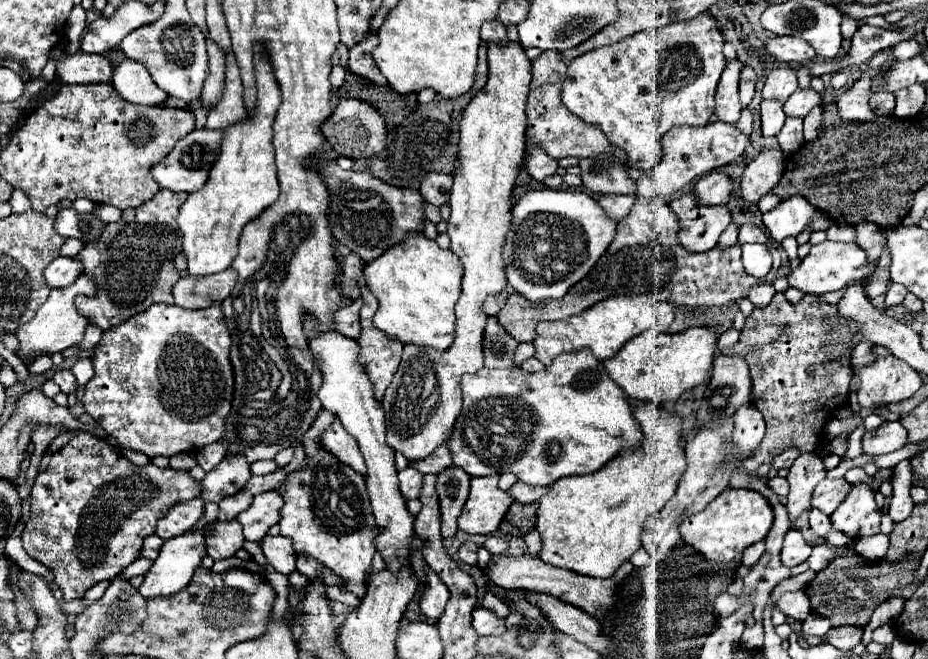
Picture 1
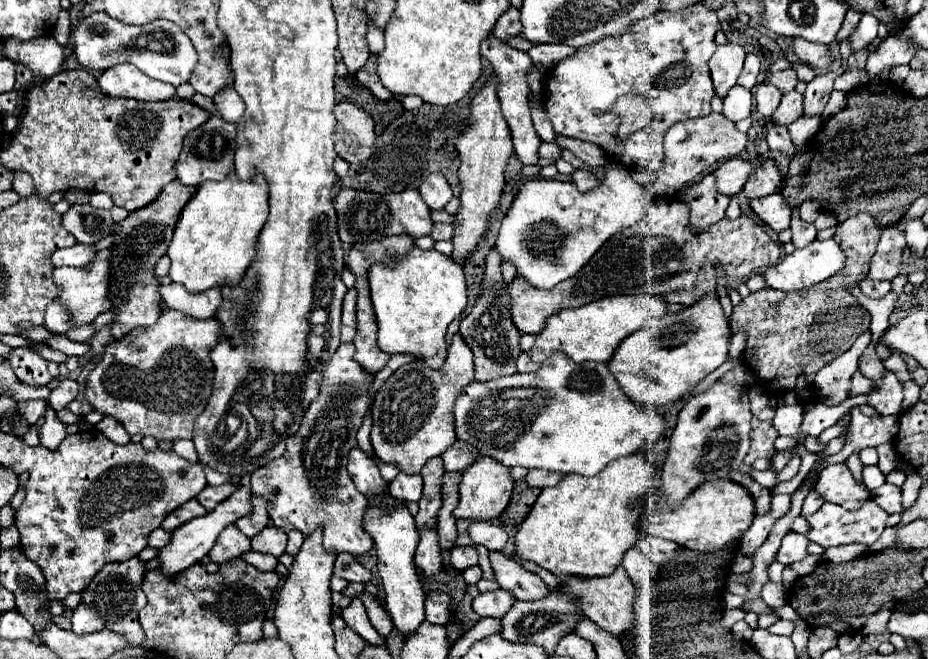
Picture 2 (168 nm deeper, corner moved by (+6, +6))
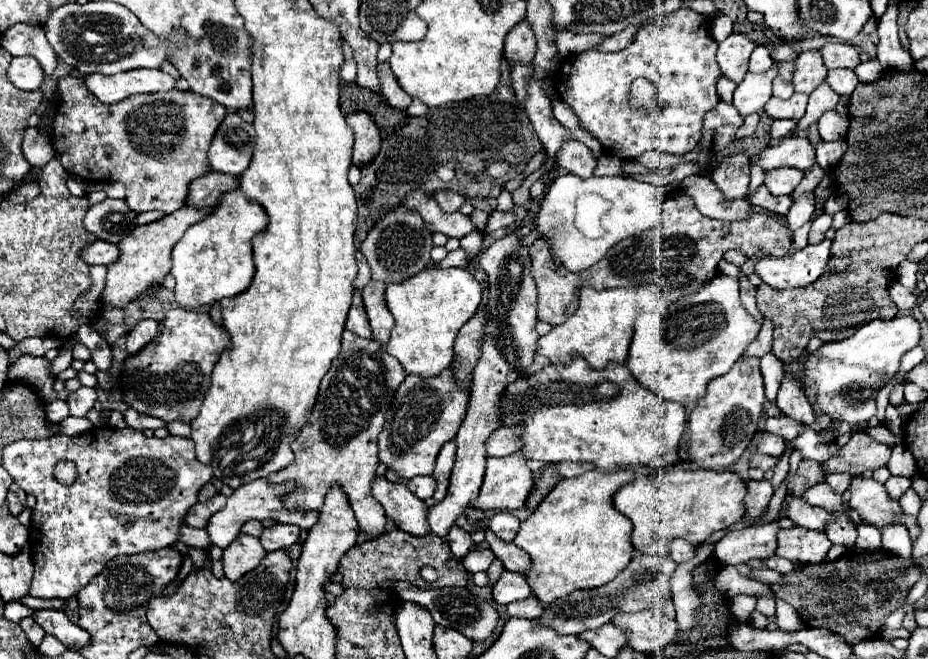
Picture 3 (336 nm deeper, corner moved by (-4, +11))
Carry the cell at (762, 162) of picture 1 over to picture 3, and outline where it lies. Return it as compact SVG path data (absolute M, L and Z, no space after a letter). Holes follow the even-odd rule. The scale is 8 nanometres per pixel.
M776 168L766 172L764 178L764 186L774 194L774 196L782 196L782 194L792 194L792 190L800 184L804 172L796 170L796 168Z

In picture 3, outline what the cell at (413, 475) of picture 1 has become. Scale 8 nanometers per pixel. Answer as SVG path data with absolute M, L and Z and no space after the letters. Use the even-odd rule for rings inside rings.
M414 476L406 482L406 486L420 500L426 500L426 498L432 498L432 494L436 490L436 480L432 476Z

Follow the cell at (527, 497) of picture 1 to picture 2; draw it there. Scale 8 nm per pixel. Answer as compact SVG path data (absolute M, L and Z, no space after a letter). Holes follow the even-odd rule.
M532 469L528 475L526 475L526 483L530 487L552 487L556 485L564 475L562 473L554 473L554 471L546 471L546 469Z

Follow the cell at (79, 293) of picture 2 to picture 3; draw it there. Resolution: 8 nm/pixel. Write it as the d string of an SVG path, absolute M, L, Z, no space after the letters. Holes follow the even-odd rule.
M184 206L182 210L164 216L162 220L156 220L152 224L146 226L138 226L134 228L120 244L120 258L118 262L112 262L106 274L106 286L102 290L102 304L104 306L114 306L114 308L124 308L132 298L136 298L138 294L142 294L146 288L150 288L152 284L160 284L164 280L164 276L170 272L170 252L176 246L176 242L184 236L184 232L200 222L206 214L210 212L210 208L198 210L198 208L190 208Z

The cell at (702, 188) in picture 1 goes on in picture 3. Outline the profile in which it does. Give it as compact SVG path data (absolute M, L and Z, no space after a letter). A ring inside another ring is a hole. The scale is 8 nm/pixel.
M788 136L788 138L782 138L776 146L768 146L764 152L760 152L756 164L762 170L772 170L780 166L808 170L814 164L814 150L808 138Z

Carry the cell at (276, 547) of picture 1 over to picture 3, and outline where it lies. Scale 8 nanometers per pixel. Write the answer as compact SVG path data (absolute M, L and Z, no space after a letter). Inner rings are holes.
M274 524L270 528L264 528L264 532L260 536L260 542L262 542L266 552L272 552L272 550L280 550L280 548L288 548L288 546L296 544L298 536L300 536L298 526Z

